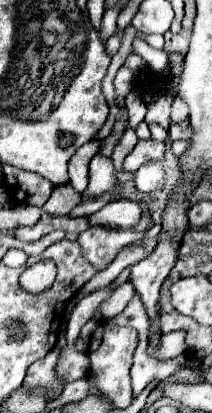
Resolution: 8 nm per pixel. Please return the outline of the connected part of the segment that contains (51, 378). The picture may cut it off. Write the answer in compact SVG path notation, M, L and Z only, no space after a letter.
M55 346L43 360L37 360L29 370L27 370L27 376L25 376L25 386L47 386L47 388L57 388L55 396L61 394L63 386L57 384L57 374L53 372L55 368L55 362L57 362L57 356L59 356L59 348Z

